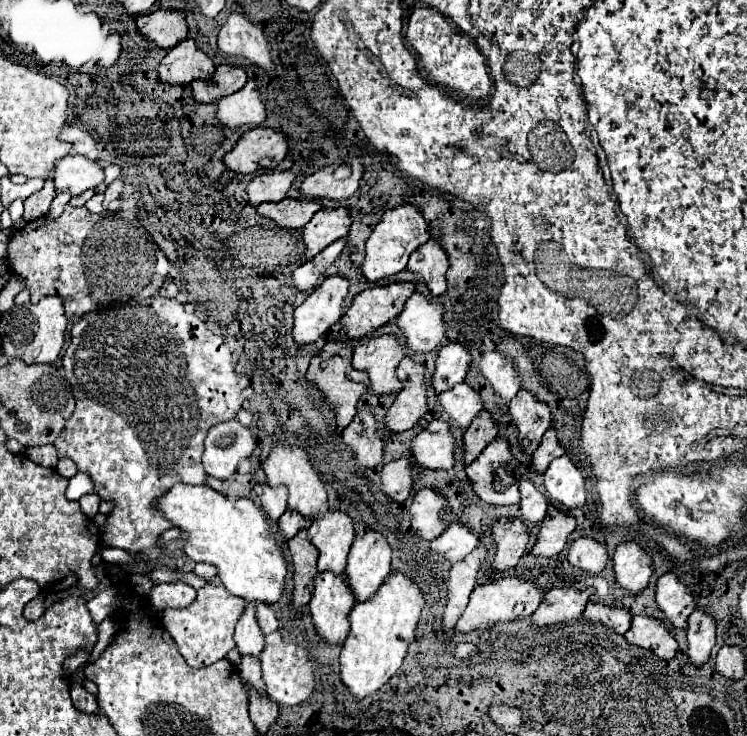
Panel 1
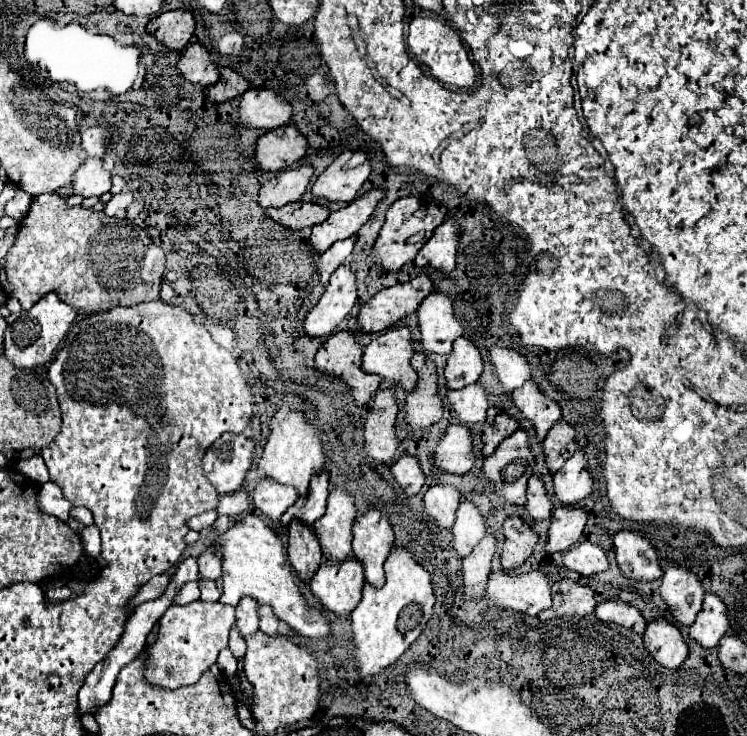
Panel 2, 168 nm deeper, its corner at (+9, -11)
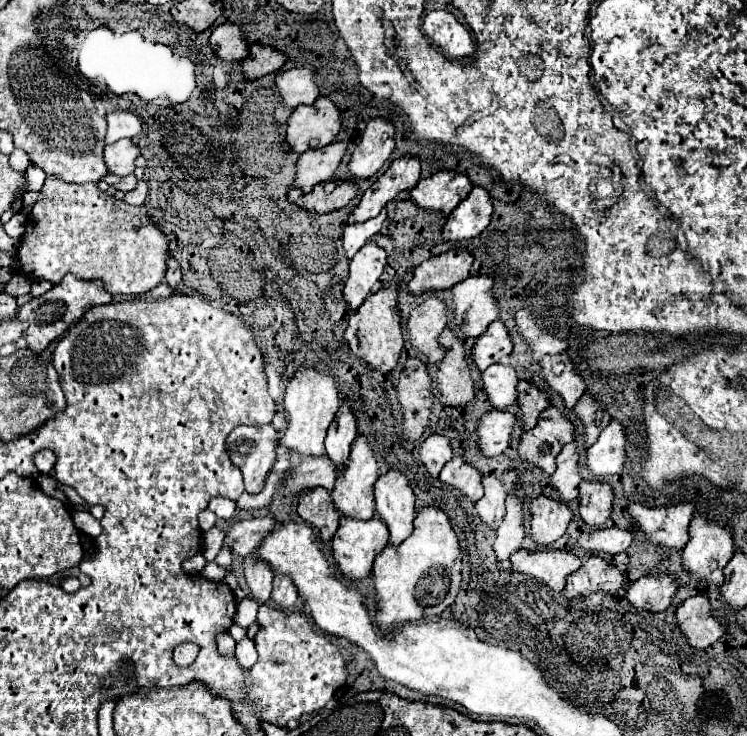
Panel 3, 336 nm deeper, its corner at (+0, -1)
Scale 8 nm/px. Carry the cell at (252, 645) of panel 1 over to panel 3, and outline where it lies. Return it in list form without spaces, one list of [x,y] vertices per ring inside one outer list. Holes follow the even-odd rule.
[[[253,555],[245,557],[243,565],[245,565],[245,579],[251,589],[251,597],[259,603],[267,603],[271,599],[271,581],[273,581],[273,573],[269,565],[265,565],[263,561],[255,561]]]

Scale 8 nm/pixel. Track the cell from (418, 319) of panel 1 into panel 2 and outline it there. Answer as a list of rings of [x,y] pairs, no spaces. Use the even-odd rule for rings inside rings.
[[[430,293],[418,309],[420,343],[426,353],[448,355],[452,343],[464,335],[464,327],[454,315],[454,299],[448,293]]]

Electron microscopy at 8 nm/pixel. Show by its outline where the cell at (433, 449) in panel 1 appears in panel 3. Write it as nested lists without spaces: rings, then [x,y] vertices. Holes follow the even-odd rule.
[[[489,411],[481,415],[477,425],[477,447],[485,457],[501,455],[507,449],[511,439],[511,429],[515,423],[515,415],[505,411]]]

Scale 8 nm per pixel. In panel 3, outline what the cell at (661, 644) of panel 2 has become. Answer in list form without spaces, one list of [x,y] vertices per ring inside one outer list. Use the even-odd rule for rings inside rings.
[[[703,595],[683,601],[675,611],[675,619],[695,651],[707,649],[725,633],[725,627],[709,615],[709,599]]]

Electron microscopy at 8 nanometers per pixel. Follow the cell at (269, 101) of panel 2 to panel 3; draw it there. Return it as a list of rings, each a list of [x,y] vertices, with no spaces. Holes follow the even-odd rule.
[[[295,67],[275,75],[275,87],[283,97],[287,107],[295,109],[297,105],[313,105],[319,97],[319,89],[313,81],[311,67]]]

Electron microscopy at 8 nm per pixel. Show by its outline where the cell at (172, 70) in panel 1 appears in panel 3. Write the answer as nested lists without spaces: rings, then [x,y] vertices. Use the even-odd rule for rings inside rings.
[[[223,23],[215,27],[215,31],[209,37],[209,47],[213,49],[215,57],[223,61],[243,61],[249,53],[247,41],[233,23]]]

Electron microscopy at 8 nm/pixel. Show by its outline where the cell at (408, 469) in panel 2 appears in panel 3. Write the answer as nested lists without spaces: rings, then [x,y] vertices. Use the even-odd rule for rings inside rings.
[[[429,435],[421,449],[419,449],[419,459],[421,463],[427,467],[427,471],[431,473],[433,479],[439,477],[443,465],[453,457],[451,453],[451,445],[449,445],[449,439],[441,437],[441,435]]]

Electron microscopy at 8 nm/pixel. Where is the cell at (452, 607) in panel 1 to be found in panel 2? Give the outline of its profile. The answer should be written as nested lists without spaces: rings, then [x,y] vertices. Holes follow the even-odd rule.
[[[486,535],[484,541],[480,541],[476,549],[462,561],[466,597],[478,597],[478,595],[482,597],[486,593],[494,553],[496,553],[496,537]]]

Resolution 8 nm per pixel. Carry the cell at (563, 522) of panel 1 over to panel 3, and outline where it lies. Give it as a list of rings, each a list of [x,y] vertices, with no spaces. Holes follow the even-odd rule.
[[[581,481],[577,501],[579,501],[577,513],[579,513],[581,521],[589,527],[599,527],[609,519],[613,489],[607,483]]]

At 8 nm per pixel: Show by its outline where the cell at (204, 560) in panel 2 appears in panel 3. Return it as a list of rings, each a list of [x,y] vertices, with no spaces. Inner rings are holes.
[[[267,517],[239,521],[229,529],[223,545],[229,547],[233,555],[245,559],[249,553],[255,551],[255,547],[273,527],[275,527],[275,519],[267,519]]]

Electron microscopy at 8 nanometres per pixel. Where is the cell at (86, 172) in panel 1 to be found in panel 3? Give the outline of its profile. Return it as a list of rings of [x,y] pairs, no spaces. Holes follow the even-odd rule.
[[[131,139],[105,145],[105,165],[111,175],[117,175],[117,177],[131,175],[135,169],[137,157],[139,157],[139,149]]]

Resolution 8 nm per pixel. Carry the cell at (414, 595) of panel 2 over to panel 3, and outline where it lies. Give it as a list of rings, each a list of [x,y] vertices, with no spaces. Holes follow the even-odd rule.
[[[425,507],[417,513],[413,521],[413,533],[397,547],[385,547],[373,563],[373,581],[375,581],[375,597],[377,597],[377,615],[375,623],[381,633],[389,633],[391,629],[399,629],[409,621],[425,621],[431,615],[439,615],[447,605],[455,601],[461,583],[461,551],[457,545],[457,535],[449,525],[449,519],[443,511],[435,507]]]

